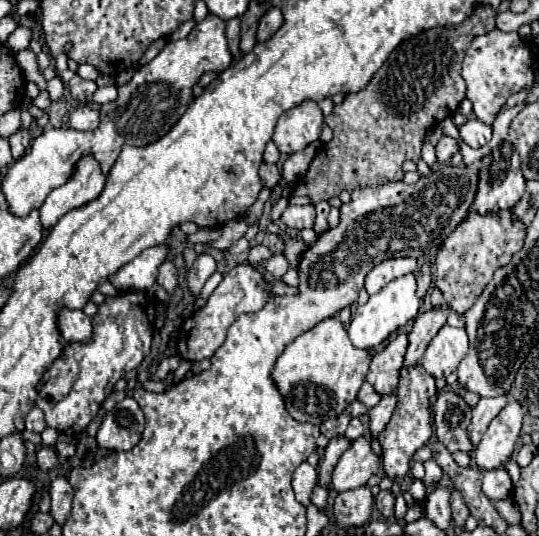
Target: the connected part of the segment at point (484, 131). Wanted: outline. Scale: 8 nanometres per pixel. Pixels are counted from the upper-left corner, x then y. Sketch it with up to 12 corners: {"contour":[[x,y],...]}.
{"contour":[[469,119],[461,125],[461,139],[473,149],[491,139],[491,127]]}

